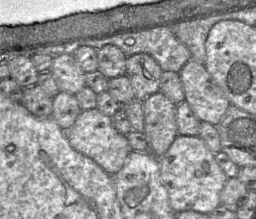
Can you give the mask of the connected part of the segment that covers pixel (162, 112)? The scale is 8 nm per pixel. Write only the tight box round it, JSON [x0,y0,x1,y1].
[143,91,178,156]

